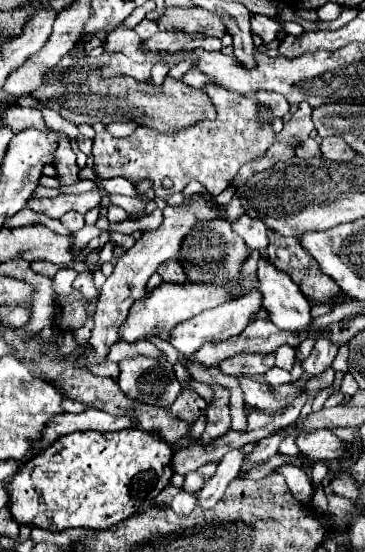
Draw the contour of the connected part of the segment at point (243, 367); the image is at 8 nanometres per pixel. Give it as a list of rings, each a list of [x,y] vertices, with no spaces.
[[[240,353],[240,355],[220,361],[218,367],[226,375],[262,375],[274,367],[274,353],[272,355]]]

